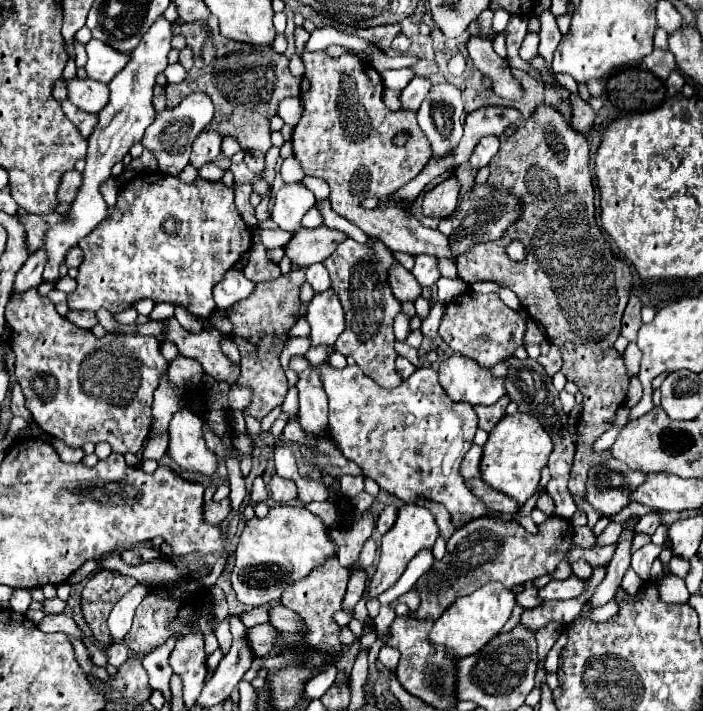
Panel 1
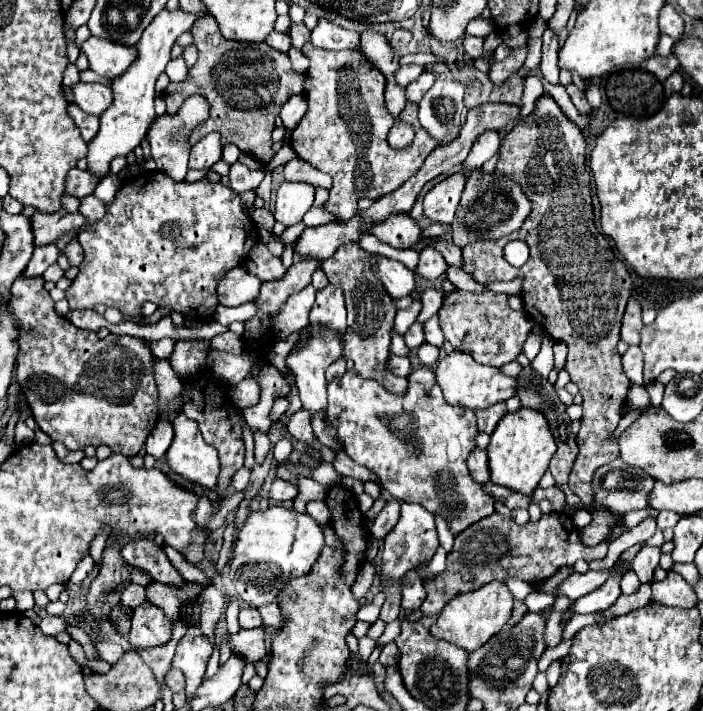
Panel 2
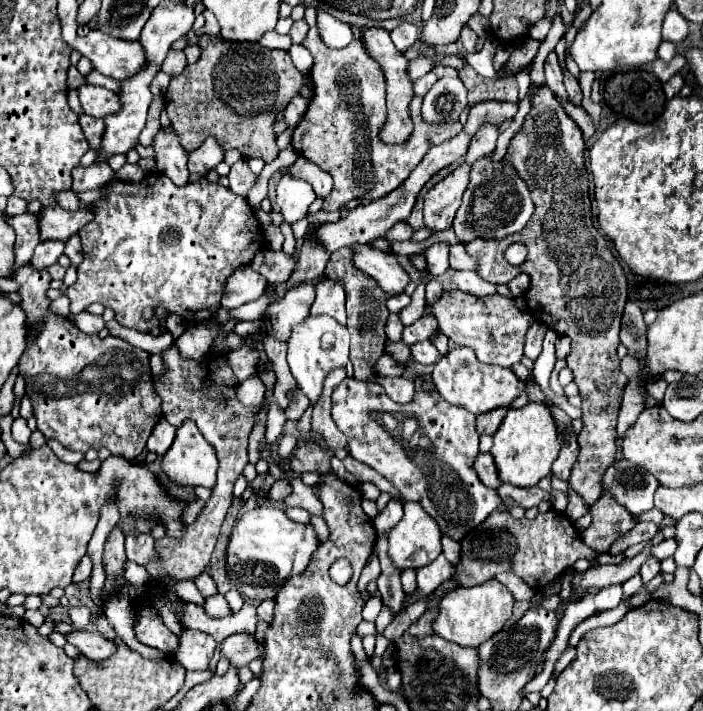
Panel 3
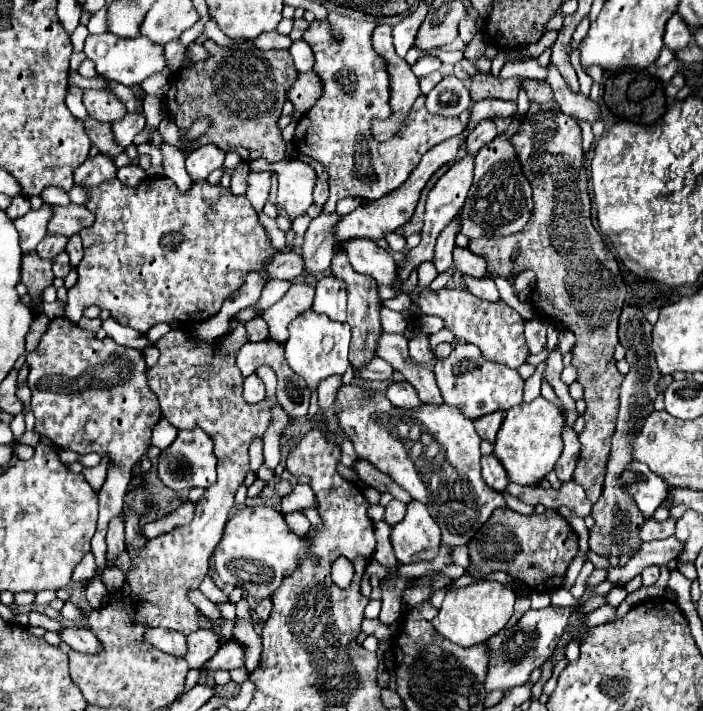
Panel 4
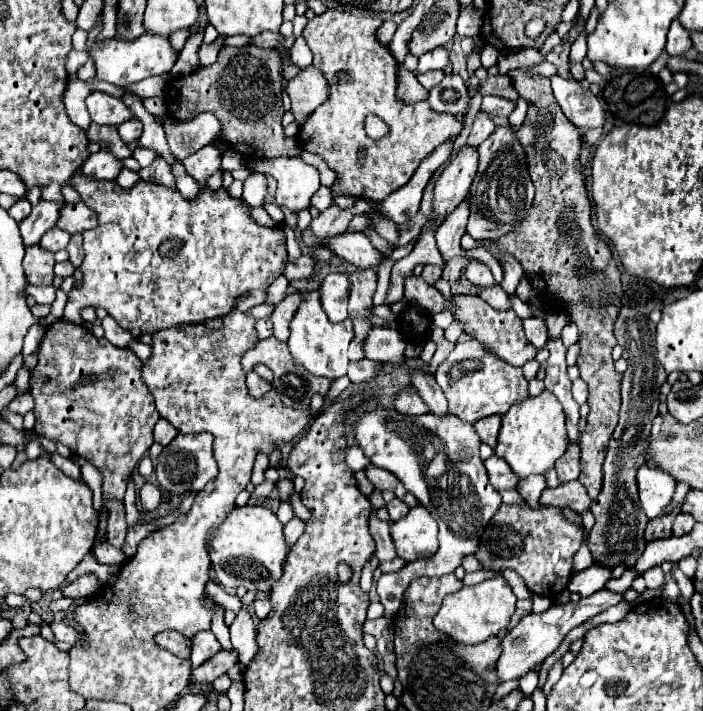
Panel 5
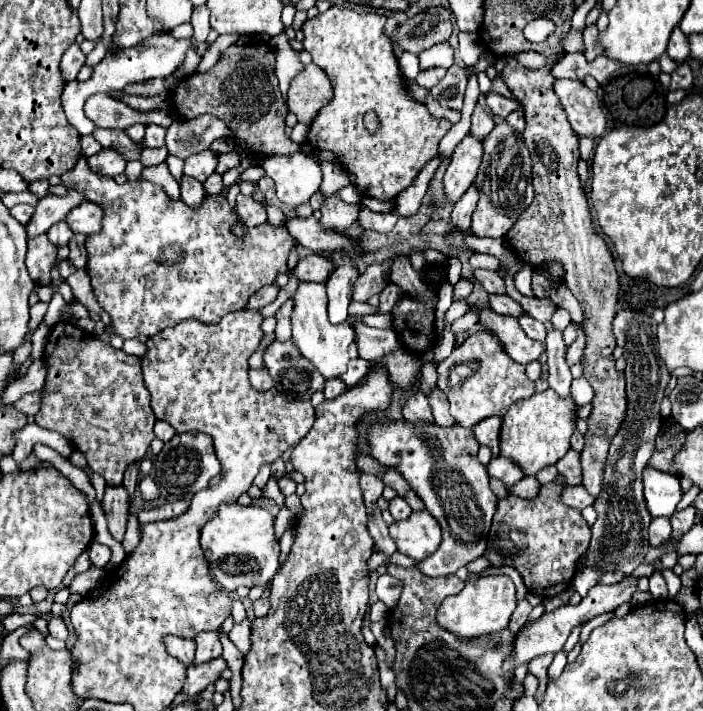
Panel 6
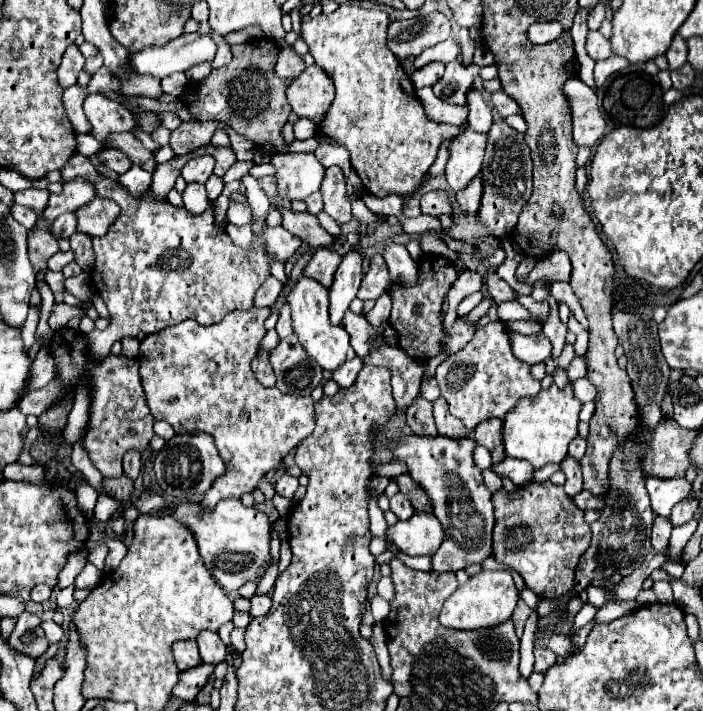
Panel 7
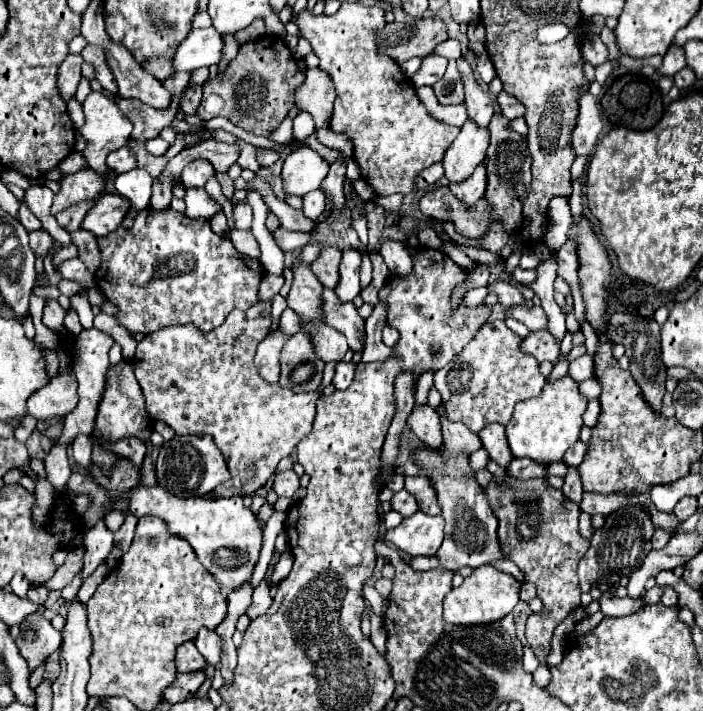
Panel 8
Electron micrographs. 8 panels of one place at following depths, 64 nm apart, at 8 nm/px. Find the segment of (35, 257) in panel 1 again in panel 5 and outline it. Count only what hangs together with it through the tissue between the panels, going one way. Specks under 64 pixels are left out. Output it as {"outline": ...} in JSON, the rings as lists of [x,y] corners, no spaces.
{"outline":[[[50,228],[50,230],[42,236],[42,240],[40,240],[40,248],[48,250],[48,252],[58,252],[58,250],[66,248],[68,242],[70,242],[70,234],[68,234],[68,232],[64,232],[64,230],[60,230],[60,228]]]}

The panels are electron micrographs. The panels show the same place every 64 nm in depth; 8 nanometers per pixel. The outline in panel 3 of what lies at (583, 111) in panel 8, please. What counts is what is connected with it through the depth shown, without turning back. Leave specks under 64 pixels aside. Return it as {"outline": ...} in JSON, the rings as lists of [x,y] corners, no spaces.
{"outline":[[[556,52],[548,54],[548,58],[544,62],[544,72],[546,72],[546,86],[556,94],[556,98],[562,102],[568,100],[568,94],[566,94],[564,84],[562,84],[562,68],[560,68]]]}

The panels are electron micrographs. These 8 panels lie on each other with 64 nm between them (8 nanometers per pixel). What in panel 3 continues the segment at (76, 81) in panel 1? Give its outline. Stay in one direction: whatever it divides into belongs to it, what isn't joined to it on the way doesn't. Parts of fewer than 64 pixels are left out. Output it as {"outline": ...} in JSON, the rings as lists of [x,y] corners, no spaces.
{"outline":[[[82,84],[78,88],[78,98],[80,98],[82,110],[94,118],[104,118],[106,114],[112,114],[120,108],[118,96],[114,92],[110,92],[108,88],[102,88],[102,86]]]}

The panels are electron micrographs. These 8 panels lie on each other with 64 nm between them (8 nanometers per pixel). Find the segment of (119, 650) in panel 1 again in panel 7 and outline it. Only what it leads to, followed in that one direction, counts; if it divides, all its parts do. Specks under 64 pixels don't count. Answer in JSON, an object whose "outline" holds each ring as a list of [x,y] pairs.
{"outline":[[[42,622],[42,628],[46,632],[48,642],[60,642],[64,638],[64,628],[56,622]]]}

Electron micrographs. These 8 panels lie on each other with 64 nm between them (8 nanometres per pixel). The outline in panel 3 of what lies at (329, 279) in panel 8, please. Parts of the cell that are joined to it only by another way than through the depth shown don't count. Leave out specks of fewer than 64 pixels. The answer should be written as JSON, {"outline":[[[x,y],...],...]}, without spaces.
{"outline":[[[264,248],[254,256],[254,260],[250,262],[250,268],[262,274],[268,282],[284,282],[290,278],[294,264],[296,260],[292,256]]]}

